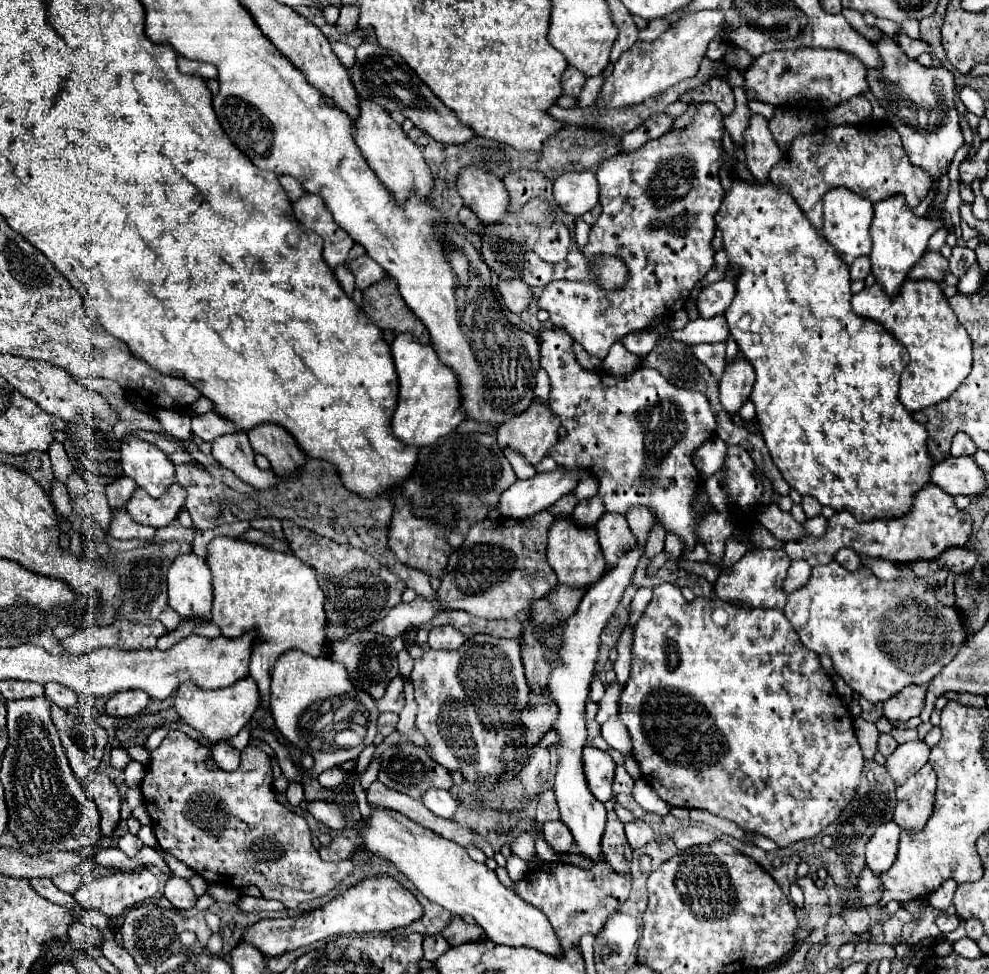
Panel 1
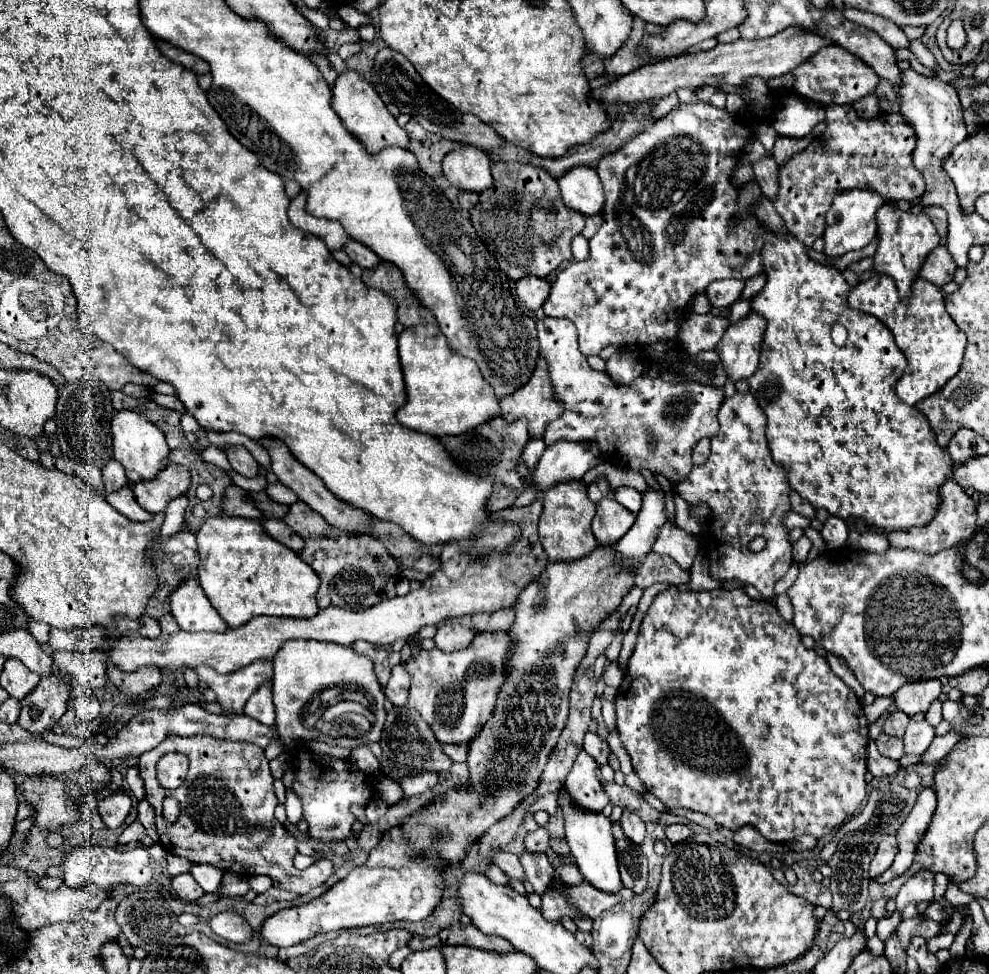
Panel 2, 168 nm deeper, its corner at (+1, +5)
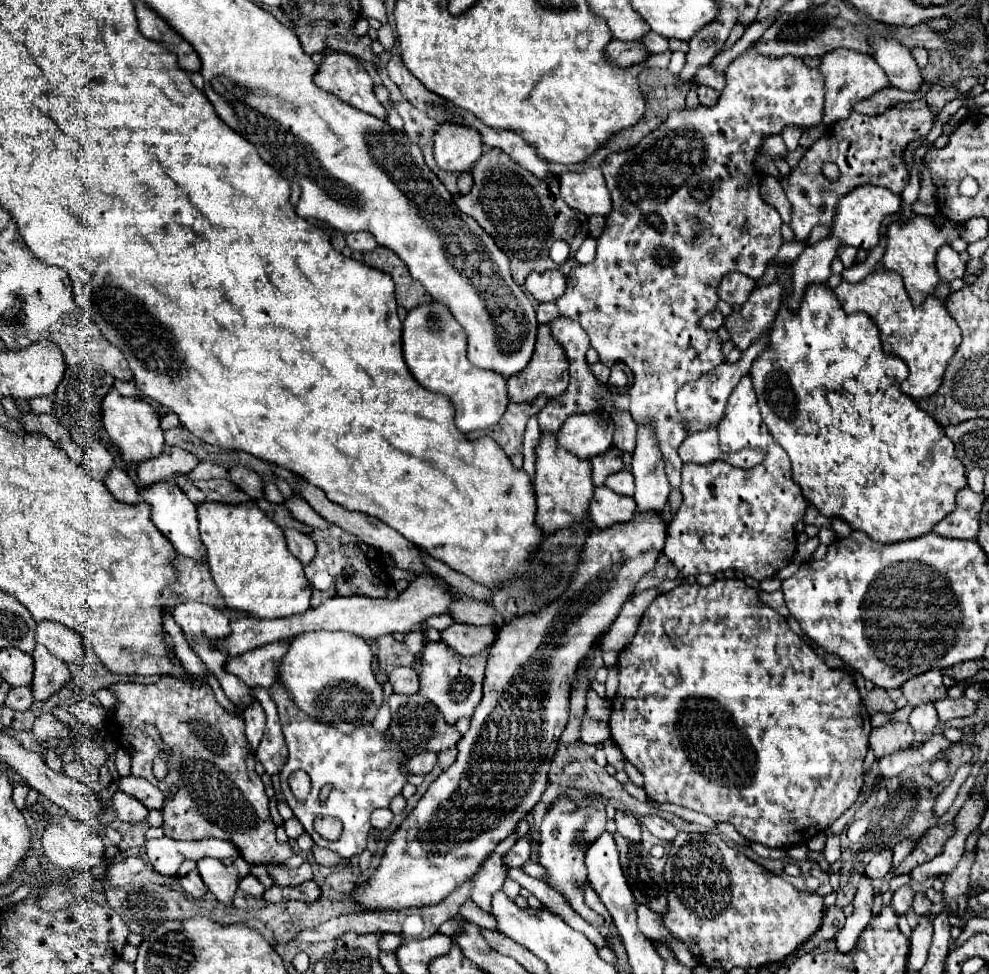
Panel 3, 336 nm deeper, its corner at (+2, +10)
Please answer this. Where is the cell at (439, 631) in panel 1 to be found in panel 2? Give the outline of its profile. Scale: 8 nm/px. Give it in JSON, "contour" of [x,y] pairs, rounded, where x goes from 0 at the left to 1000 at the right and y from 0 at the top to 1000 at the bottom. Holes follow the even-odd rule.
{"contour":[[[449,640],[443,644],[439,658],[441,658],[443,666],[447,666],[449,670],[457,670],[457,668],[465,668],[465,666],[475,664],[479,654],[481,654],[481,648],[477,648],[471,642]]]}

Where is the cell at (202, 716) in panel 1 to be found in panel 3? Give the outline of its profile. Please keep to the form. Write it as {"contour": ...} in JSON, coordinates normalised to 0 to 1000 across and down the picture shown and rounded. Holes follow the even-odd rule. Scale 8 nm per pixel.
{"contour":[[[277,659],[252,667],[242,676],[232,676],[228,680],[228,688],[240,694],[252,706],[264,704],[272,706],[278,700],[278,684],[282,684],[282,676],[290,669],[290,659]]]}

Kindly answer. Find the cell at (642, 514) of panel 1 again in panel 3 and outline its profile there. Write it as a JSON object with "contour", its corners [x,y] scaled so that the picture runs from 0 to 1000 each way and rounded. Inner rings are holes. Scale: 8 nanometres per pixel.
{"contour":[[[628,483],[628,485],[620,487],[618,491],[614,491],[612,499],[618,501],[620,505],[624,505],[624,507],[630,507],[630,509],[640,509],[640,505],[642,505],[640,487],[636,483]]]}

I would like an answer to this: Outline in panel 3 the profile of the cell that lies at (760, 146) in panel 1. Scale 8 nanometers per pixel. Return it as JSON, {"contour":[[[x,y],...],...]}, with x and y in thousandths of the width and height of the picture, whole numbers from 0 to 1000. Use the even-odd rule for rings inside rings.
{"contour":[[[774,181],[769,187],[769,203],[784,211],[784,216],[790,220],[790,226],[798,230],[800,226],[800,209],[796,207],[796,201],[792,199],[792,193],[788,189],[786,181]]]}

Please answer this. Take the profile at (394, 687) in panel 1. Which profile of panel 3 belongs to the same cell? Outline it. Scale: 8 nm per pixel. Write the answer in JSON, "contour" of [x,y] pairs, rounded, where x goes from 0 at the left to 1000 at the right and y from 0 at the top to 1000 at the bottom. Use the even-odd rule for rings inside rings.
{"contour":[[[401,684],[395,692],[393,692],[393,700],[397,704],[399,713],[422,713],[424,708],[424,696],[422,690],[416,684]]]}

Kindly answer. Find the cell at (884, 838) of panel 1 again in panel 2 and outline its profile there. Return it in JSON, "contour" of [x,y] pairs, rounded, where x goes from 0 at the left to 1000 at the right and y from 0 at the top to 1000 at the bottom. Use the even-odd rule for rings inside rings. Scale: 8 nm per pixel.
{"contour":[[[896,857],[896,859],[890,863],[888,874],[886,874],[886,878],[884,878],[884,882],[882,882],[882,888],[880,888],[880,900],[882,900],[882,902],[890,900],[890,898],[902,888],[906,874],[908,874],[908,870],[906,870],[906,859]]]}

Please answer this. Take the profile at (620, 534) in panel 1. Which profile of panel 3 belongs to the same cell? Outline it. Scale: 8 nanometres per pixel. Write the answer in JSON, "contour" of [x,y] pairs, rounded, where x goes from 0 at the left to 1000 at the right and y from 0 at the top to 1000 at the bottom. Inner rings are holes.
{"contour":[[[612,499],[602,501],[602,509],[598,513],[596,530],[604,542],[612,544],[626,536],[636,536],[642,528],[642,513],[636,509],[626,509]]]}

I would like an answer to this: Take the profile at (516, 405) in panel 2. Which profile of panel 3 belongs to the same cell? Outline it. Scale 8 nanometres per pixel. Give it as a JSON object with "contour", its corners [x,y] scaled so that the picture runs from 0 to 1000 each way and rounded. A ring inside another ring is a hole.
{"contour":[[[545,333],[543,353],[541,353],[541,361],[539,361],[537,372],[533,374],[531,380],[527,380],[525,384],[521,384],[513,390],[515,411],[517,413],[539,413],[547,405],[551,405],[555,411],[563,409],[565,405],[569,405],[573,400],[573,394],[575,394],[575,380],[573,378],[575,378],[575,372],[571,368],[569,359],[565,359],[565,353],[557,347],[553,333]]]}

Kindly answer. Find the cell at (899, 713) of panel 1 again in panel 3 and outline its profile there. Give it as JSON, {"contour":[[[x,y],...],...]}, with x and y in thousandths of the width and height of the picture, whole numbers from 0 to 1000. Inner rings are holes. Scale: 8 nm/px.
{"contour":[[[939,688],[937,692],[929,692],[921,698],[917,698],[911,708],[913,715],[917,717],[917,721],[921,725],[929,725],[929,723],[937,723],[937,721],[945,721],[949,717],[956,717],[956,704],[951,700],[951,690],[949,688]]]}

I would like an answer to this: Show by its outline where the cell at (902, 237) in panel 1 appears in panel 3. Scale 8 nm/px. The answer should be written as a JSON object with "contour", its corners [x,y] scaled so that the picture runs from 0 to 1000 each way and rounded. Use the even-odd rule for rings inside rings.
{"contour":[[[925,220],[919,226],[905,226],[899,230],[893,273],[899,277],[905,277],[913,285],[913,292],[917,296],[917,302],[923,314],[933,312],[933,308],[949,292],[951,285],[945,277],[945,261],[953,251],[970,244],[970,238],[972,238],[972,232],[968,228],[958,228],[953,234],[947,234],[939,222],[931,222],[931,220]]]}

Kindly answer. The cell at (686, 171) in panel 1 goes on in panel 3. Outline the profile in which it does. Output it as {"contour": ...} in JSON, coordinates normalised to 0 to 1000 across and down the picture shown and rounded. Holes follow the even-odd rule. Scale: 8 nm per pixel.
{"contour":[[[755,51],[755,53],[751,53],[747,60],[743,60],[739,64],[739,68],[733,74],[733,80],[735,80],[735,88],[729,94],[729,101],[727,101],[727,105],[723,109],[719,109],[719,111],[705,109],[705,111],[680,113],[674,119],[674,123],[664,133],[654,138],[644,150],[640,150],[640,152],[636,152],[632,156],[620,156],[620,158],[616,158],[610,164],[608,177],[612,181],[614,193],[618,197],[620,216],[612,224],[610,240],[604,244],[604,263],[602,263],[602,267],[598,271],[585,271],[583,275],[579,275],[577,281],[573,283],[573,298],[571,298],[571,302],[561,308],[561,314],[565,316],[567,324],[583,329],[587,333],[587,337],[596,343],[598,355],[606,361],[610,374],[620,376],[620,372],[632,372],[640,380],[642,394],[636,400],[636,405],[638,405],[636,423],[638,423],[640,431],[646,437],[658,437],[658,441],[662,444],[662,452],[664,452],[664,458],[666,458],[666,462],[670,466],[670,474],[672,474],[672,487],[674,487],[674,493],[676,493],[680,503],[687,503],[687,499],[689,499],[689,478],[691,478],[689,470],[685,468],[685,460],[695,450],[695,444],[691,439],[691,429],[689,429],[689,425],[685,423],[685,417],[683,417],[685,398],[689,398],[697,390],[709,388],[711,384],[715,384],[717,380],[725,378],[731,372],[729,349],[725,347],[723,341],[711,339],[707,335],[707,329],[709,329],[711,322],[719,320],[723,316],[723,312],[727,310],[727,306],[725,306],[725,292],[729,290],[729,285],[733,281],[749,279],[749,281],[753,281],[753,283],[757,283],[761,287],[767,287],[771,283],[771,279],[774,279],[774,271],[786,261],[786,257],[792,251],[792,244],[790,244],[790,230],[792,228],[790,228],[786,216],[771,207],[771,203],[767,199],[767,179],[761,172],[761,164],[763,164],[763,160],[767,156],[769,144],[771,144],[771,140],[788,138],[794,129],[800,129],[800,127],[820,131],[820,129],[830,127],[830,123],[832,123],[832,82],[830,82],[830,76],[826,72],[816,70],[810,60],[786,60],[786,62],[780,62],[780,60],[774,60],[769,55],[763,55],[761,51]]]}

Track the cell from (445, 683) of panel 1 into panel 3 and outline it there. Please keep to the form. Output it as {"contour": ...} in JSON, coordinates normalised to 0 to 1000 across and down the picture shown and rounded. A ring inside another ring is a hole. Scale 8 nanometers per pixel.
{"contour":[[[432,659],[428,669],[426,669],[426,690],[424,690],[424,713],[428,717],[432,717],[434,721],[438,721],[450,741],[454,745],[458,745],[464,737],[468,735],[478,735],[480,725],[486,721],[488,717],[488,696],[490,696],[490,684],[492,684],[492,674],[494,674],[494,665],[490,665],[484,674],[476,674],[476,676],[462,676],[460,671],[454,669],[456,665],[452,665],[448,659]]]}

